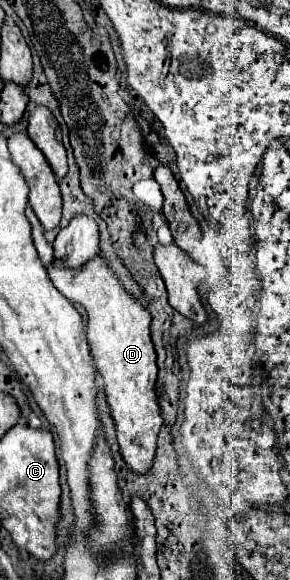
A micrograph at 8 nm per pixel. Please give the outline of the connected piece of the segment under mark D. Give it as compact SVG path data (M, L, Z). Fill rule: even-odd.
M97 254L95 258L89 260L81 270L73 272L65 266L53 266L49 268L49 278L55 284L55 288L69 298L71 302L77 302L85 306L89 320L87 320L87 338L91 344L91 352L95 358L95 366L99 370L99 376L103 380L103 392L107 396L107 404L111 410L111 416L115 420L117 428L117 444L121 458L129 466L131 472L135 474L145 474L155 456L155 440L159 434L159 428L163 426L161 418L161 408L157 404L157 394L155 394L155 380L157 380L157 364L155 364L155 350L153 342L149 336L149 324L151 324L151 314L131 296L123 290L123 286L117 280L117 274L105 264L103 256Z

